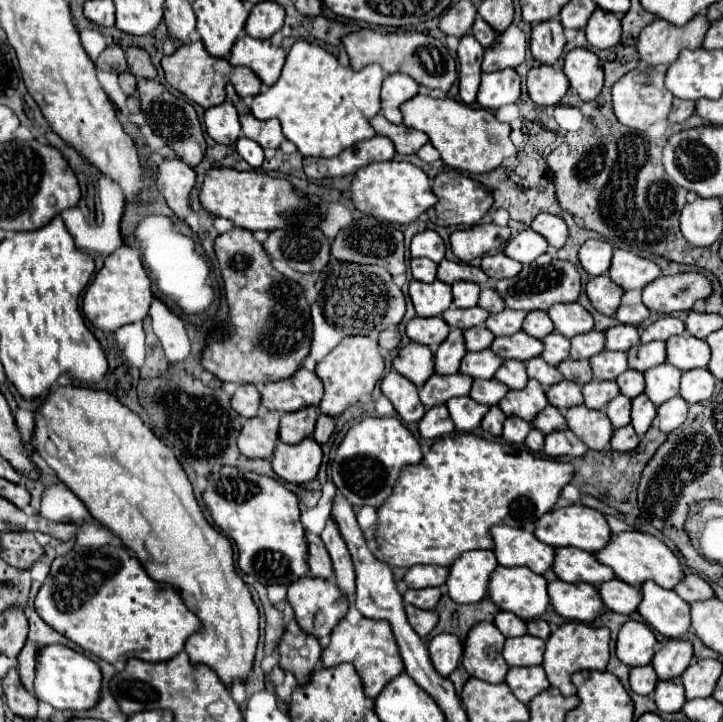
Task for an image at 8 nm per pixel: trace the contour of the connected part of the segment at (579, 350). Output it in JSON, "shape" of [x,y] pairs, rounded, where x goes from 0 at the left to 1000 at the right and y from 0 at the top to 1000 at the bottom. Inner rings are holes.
{"shape":[[[813,460],[813,463],[802,463],[794,465],[791,471],[791,485],[788,485],[788,496],[791,499],[805,499],[805,496],[819,496],[822,490],[835,485],[835,460]]]}

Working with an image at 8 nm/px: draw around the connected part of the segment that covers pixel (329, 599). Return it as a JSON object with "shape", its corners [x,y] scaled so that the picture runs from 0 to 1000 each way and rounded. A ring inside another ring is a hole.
{"shape":[[[420,798],[412,801],[409,806],[404,806],[398,812],[398,837],[407,845],[409,861],[415,864],[415,870],[426,878],[434,878],[440,884],[454,881],[459,875],[459,870],[479,853],[481,848],[481,831],[479,825],[467,817],[462,803],[451,803],[451,801],[432,801],[432,798]]]}

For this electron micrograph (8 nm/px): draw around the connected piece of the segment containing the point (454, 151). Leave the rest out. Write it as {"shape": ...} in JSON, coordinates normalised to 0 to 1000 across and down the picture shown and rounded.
{"shape":[[[578,130],[559,141],[553,155],[564,177],[592,186],[598,202],[609,211],[611,224],[628,235],[667,241],[689,233],[700,219],[714,216],[714,205],[705,197],[705,175],[689,169],[678,152],[653,150],[625,136],[595,136]]]}

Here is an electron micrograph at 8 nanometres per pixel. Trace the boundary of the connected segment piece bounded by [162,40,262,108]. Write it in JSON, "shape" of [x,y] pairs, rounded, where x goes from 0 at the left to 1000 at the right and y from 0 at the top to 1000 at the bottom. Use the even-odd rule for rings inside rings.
{"shape":[[[277,55],[263,58],[263,61],[252,61],[238,78],[227,78],[224,80],[224,94],[227,94],[227,102],[230,102],[230,114],[238,122],[243,122],[246,127],[252,127],[260,139],[277,144],[279,150],[307,144],[310,141],[310,119],[315,114],[321,114],[321,119],[326,122],[326,130],[332,136],[354,133],[362,122],[362,111],[346,94],[321,91],[313,80],[290,78]]]}

